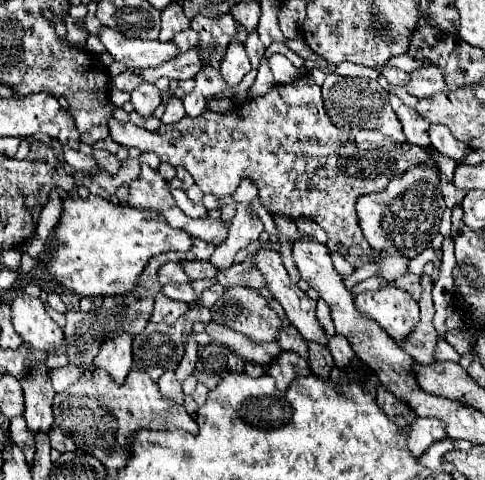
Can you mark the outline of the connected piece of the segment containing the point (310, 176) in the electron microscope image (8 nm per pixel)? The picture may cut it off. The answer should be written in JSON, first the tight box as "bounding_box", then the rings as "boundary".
{"bounding_box":[109,74,437,268],"boundary":[[[311,74],[299,76],[295,82],[285,86],[275,86],[265,96],[257,96],[245,104],[233,106],[229,112],[203,112],[197,118],[185,116],[183,120],[175,124],[161,124],[159,130],[149,132],[145,128],[139,128],[131,122],[121,124],[115,118],[109,120],[111,138],[127,148],[135,147],[142,153],[153,152],[160,160],[168,162],[172,166],[185,166],[189,174],[193,176],[195,184],[203,190],[203,194],[215,194],[217,198],[231,196],[241,178],[249,178],[259,188],[261,204],[271,214],[283,214],[289,218],[311,218],[315,220],[329,236],[327,248],[339,250],[351,266],[359,268],[373,256],[373,250],[369,242],[365,242],[365,236],[361,234],[357,214],[355,214],[355,202],[359,196],[365,196],[369,192],[381,192],[385,186],[411,166],[433,166],[437,170],[437,154],[429,154],[427,148],[413,146],[409,142],[395,144],[389,138],[385,138],[379,132],[369,130],[341,130],[339,126],[333,126],[331,118],[323,110],[323,98],[321,98],[321,86],[313,80]]]}

